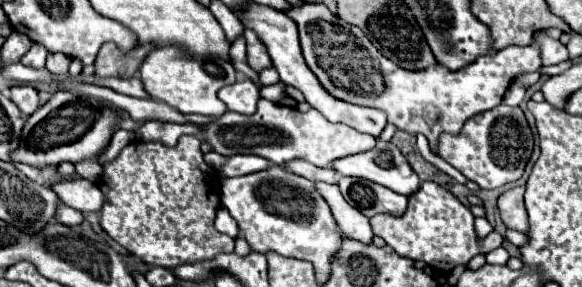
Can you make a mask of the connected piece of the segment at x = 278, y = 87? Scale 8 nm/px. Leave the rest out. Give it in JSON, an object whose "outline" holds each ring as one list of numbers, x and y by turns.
{"outline":[[278,82,278,84,274,84,274,86,264,86,264,88,260,90,260,94,262,94,262,98,272,100,272,102,280,102,280,100,286,96,282,82]]}

